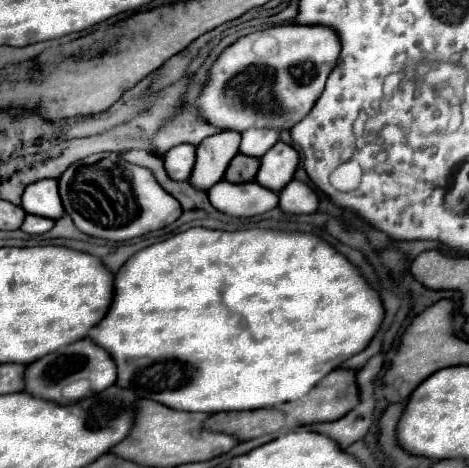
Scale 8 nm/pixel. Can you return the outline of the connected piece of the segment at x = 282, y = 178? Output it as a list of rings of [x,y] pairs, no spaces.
[[[279,140],[261,158],[261,166],[259,166],[259,172],[257,172],[255,180],[263,188],[279,192],[293,178],[297,162],[299,162],[299,154],[289,144],[285,144],[285,142]]]

